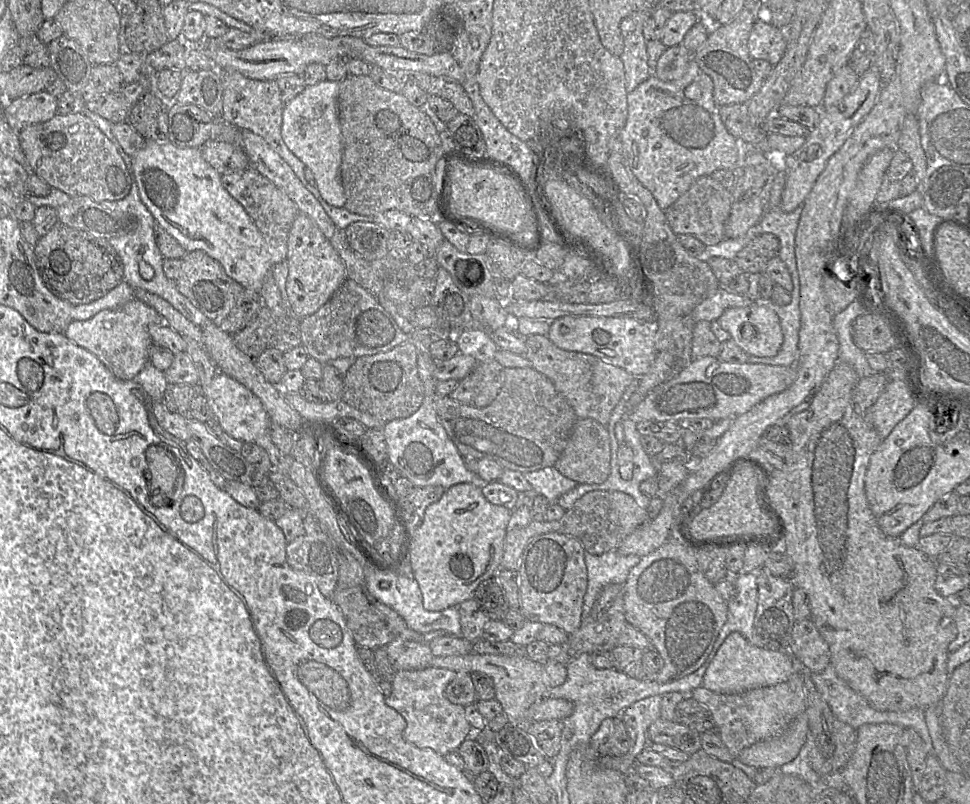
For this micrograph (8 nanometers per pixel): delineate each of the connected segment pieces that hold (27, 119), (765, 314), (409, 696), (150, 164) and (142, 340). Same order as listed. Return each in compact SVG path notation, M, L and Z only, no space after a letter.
M47 90L16 99L7 99L4 119L20 133L32 124L44 123L58 114L58 100Z
M757 299L746 307L728 308L716 321L731 335L736 345L749 356L774 357L780 351L783 332L770 299Z
M426 667L420 670L403 670L395 673L392 681L390 696L385 698L387 706L396 710L406 721L403 730L403 738L420 749L431 749L439 755L446 755L456 751L460 745L471 735L474 730L466 719L465 708L459 704L453 704L445 696L445 689L456 677L456 672L441 667Z
M147 140L145 145L131 156L131 163L140 199L156 222L187 252L205 252L223 266L229 277L245 288L260 293L274 266L265 241L244 207L224 188L221 174L203 158L201 147L181 148L170 141Z
M133 299L116 310L102 310L85 321L72 321L64 335L78 346L94 354L117 378L132 380L149 361L149 347L153 343L148 331L150 324L165 324L155 309L139 299Z

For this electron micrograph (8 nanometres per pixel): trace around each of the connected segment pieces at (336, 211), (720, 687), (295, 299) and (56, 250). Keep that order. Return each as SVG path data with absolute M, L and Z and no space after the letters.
M236 70L223 71L223 99L221 119L226 123L236 126L240 130L248 129L260 135L277 152L281 158L291 167L305 188L313 194L321 204L324 211L331 218L337 228L344 230L348 225L357 221L373 222L371 216L363 216L351 213L344 207L329 205L321 196L317 187L312 186L305 178L306 165L286 146L282 138L282 119L285 103L282 100L281 91L276 80L251 79Z
M732 632L727 636L707 668L702 685L719 694L741 694L786 682L793 673L794 663L789 652L754 646L741 633Z
M299 213L288 236L288 304L301 320L318 311L336 292L346 278L346 269L338 253L317 224L306 214Z
M57 222L34 247L36 266L44 285L58 298L72 305L89 304L123 281L120 257L104 238L97 238L82 230Z

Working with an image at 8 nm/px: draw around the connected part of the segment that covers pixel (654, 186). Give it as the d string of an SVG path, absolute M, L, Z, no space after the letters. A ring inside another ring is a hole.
M661 40L647 42L648 65L652 70L650 77L627 94L628 114L620 139L627 153L627 160L634 175L653 194L661 209L666 210L701 176L711 175L718 169L740 170L744 166L743 144L726 129L720 107L713 97L714 84L692 58L684 75L674 81L664 82L653 74L660 56L667 50ZM697 82L702 95L697 99L686 96L686 88Z

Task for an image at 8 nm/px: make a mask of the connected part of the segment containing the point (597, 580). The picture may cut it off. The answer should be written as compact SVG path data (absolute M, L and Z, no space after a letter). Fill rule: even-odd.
M617 550L601 555L593 555L585 551L588 584L584 595L582 620L590 614L600 591L608 584L624 584L630 570L636 566L641 557L637 555L624 556Z

